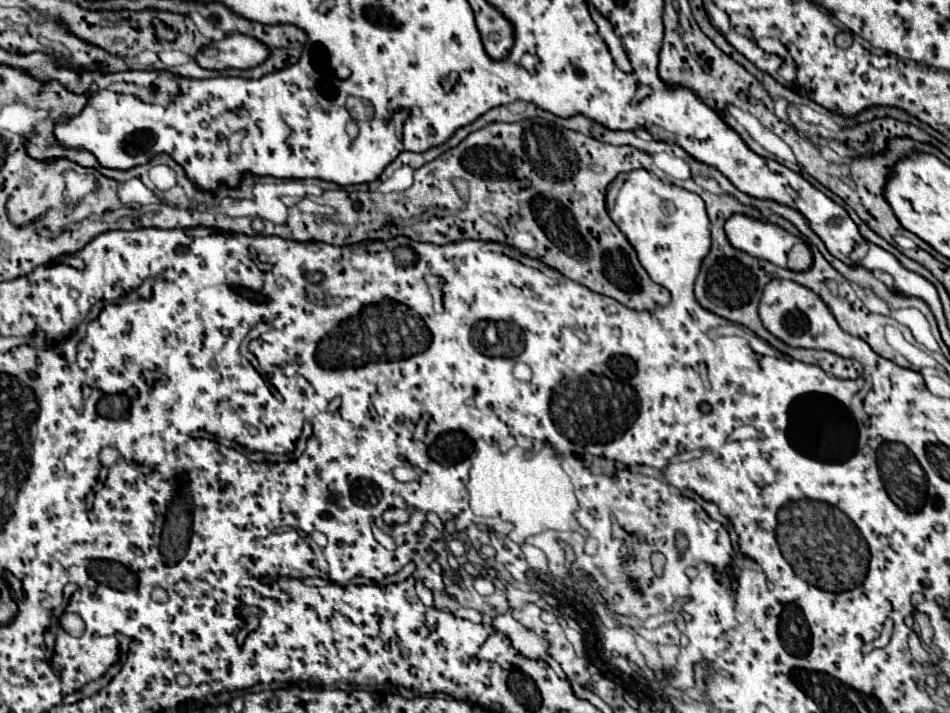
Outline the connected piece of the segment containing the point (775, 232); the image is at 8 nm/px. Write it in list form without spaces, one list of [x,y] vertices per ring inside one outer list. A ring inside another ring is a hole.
[[[733,214],[725,222],[729,242],[737,250],[745,250],[755,258],[769,260],[781,268],[787,268],[787,252],[800,242],[786,230],[763,220],[755,220],[745,214]]]

